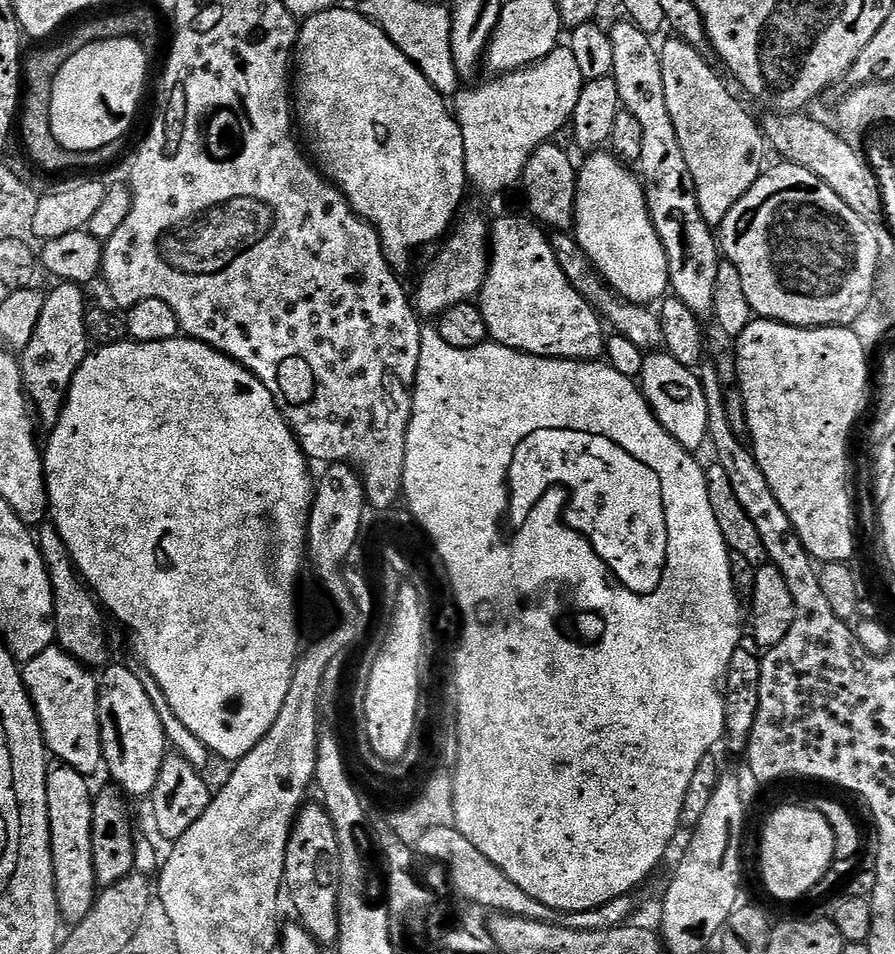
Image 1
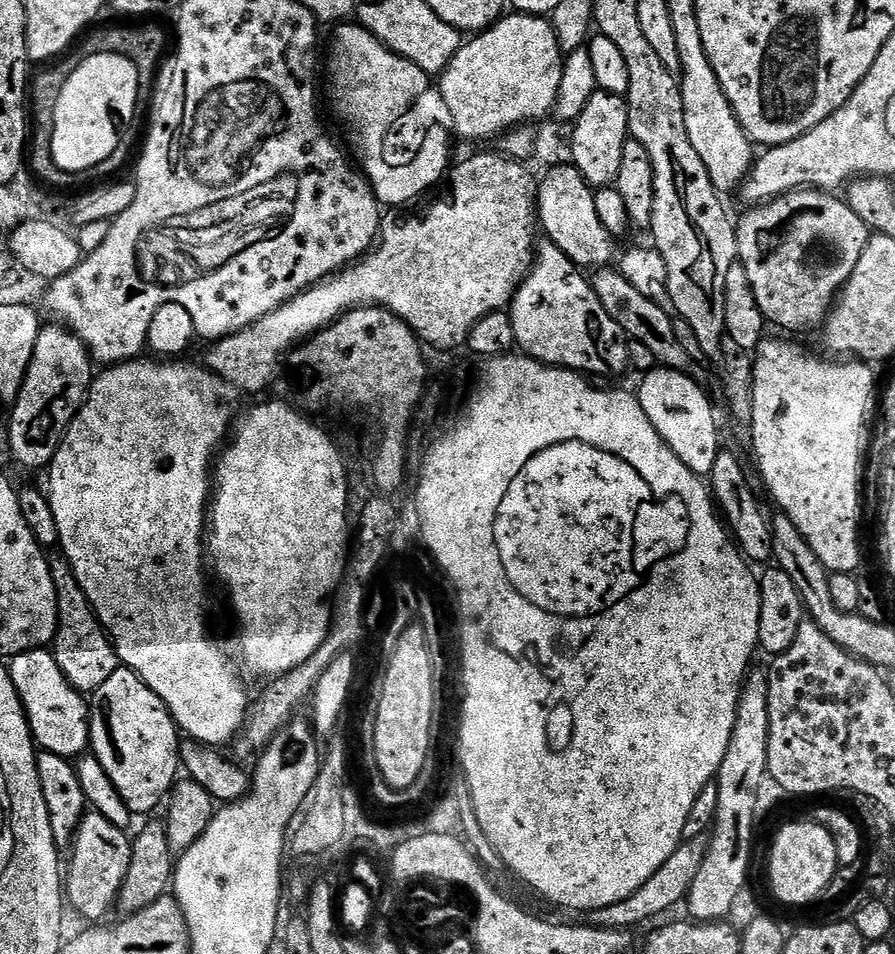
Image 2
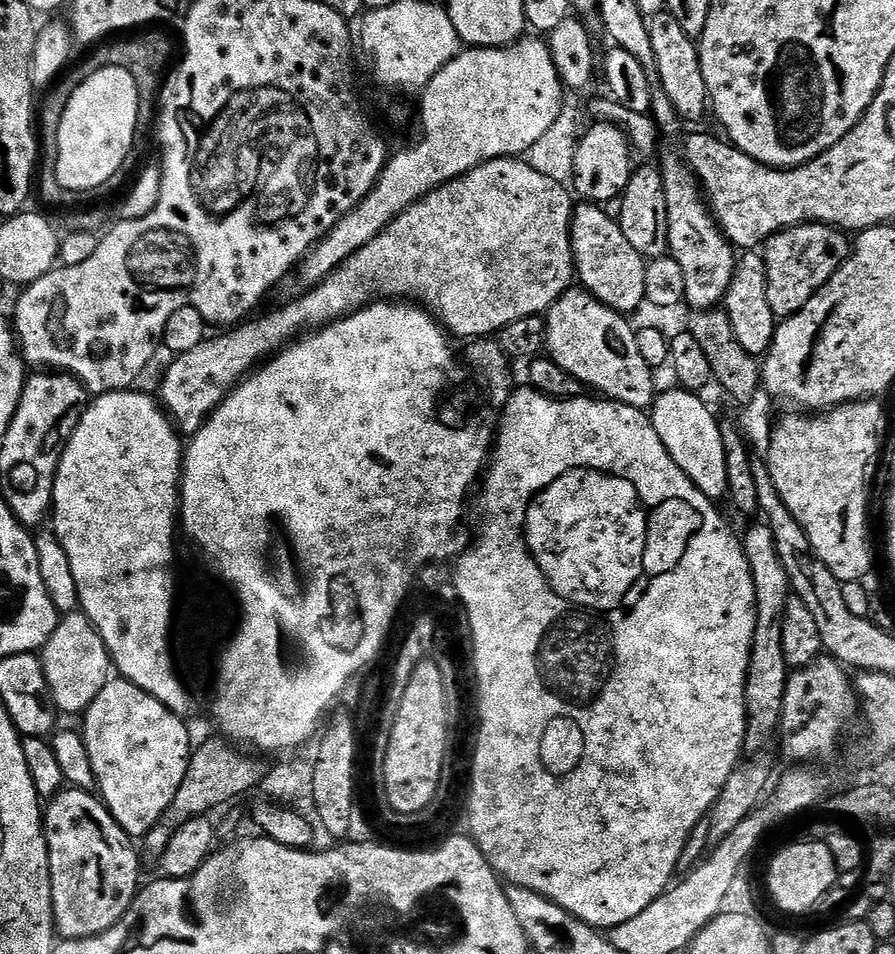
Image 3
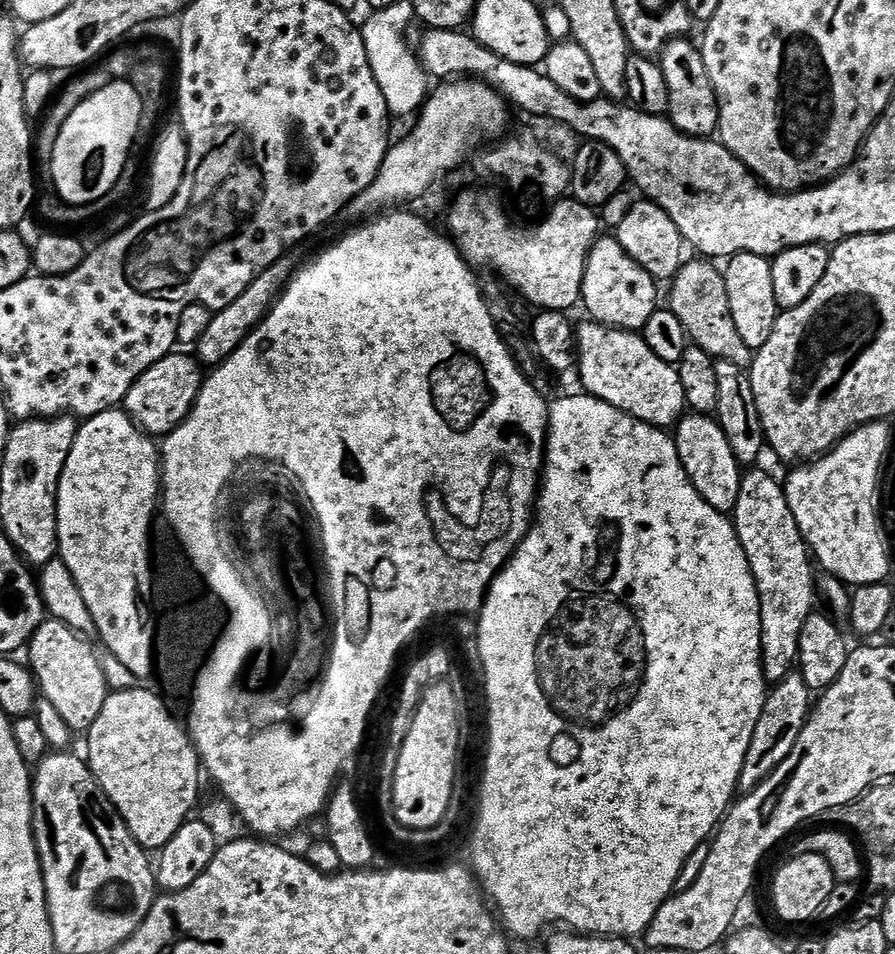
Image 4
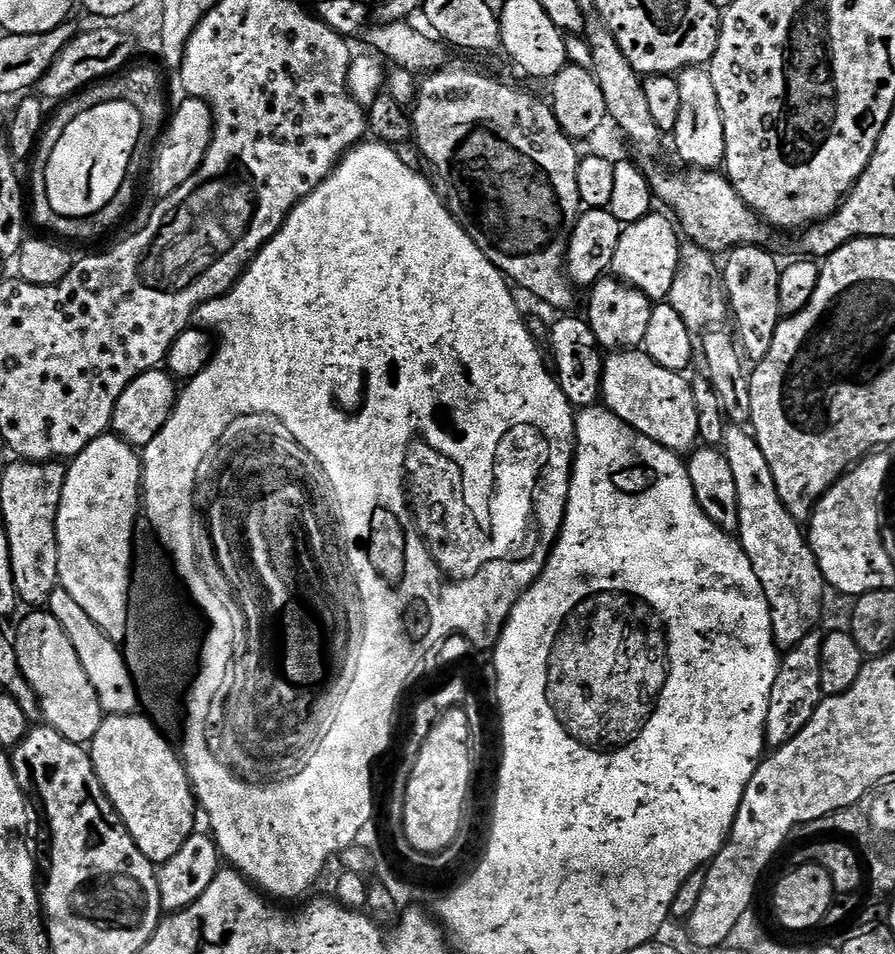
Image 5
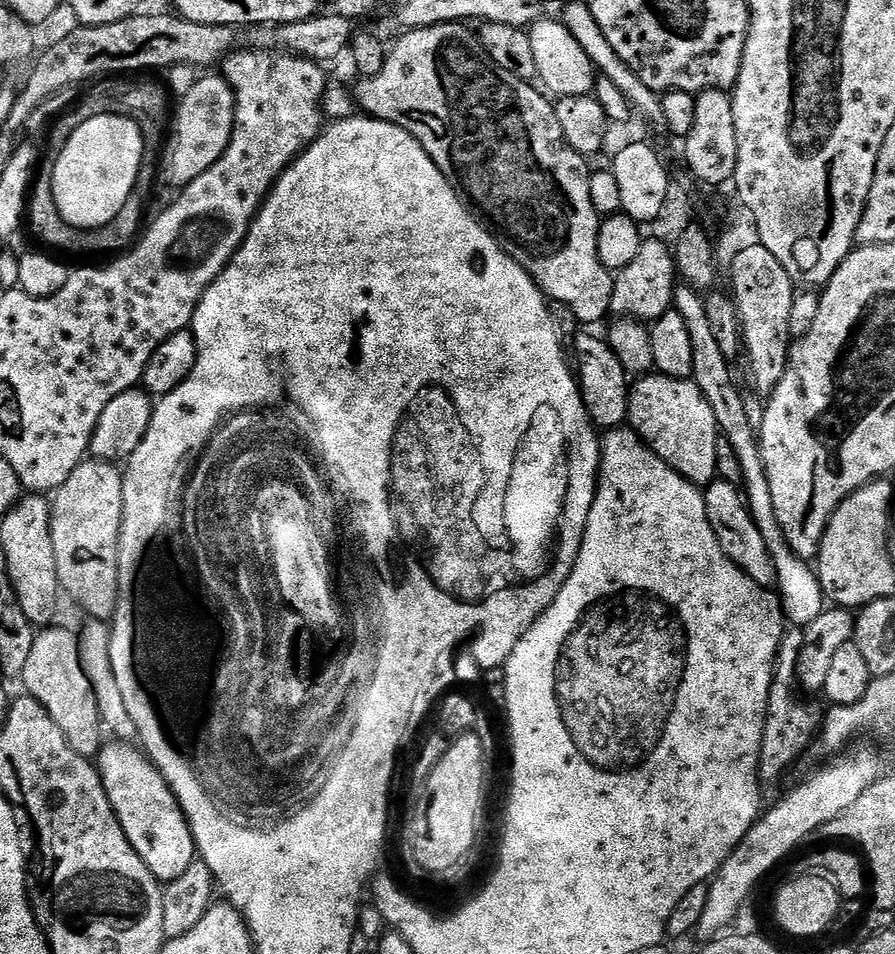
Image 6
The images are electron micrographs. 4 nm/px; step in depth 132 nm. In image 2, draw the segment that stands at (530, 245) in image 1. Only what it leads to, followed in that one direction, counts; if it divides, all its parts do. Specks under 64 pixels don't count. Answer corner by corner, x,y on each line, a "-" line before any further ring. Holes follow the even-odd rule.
544,242
536,260
534,256
528,276
517,287
516,295
512,298
510,315
519,351
534,360
539,360
541,364
571,368
572,371
581,374
593,372
596,376
620,376
624,371
629,371
630,341
624,335
622,326
618,326
618,322
610,318
606,306
602,306
602,302
598,300
598,294
594,294
591,279
551,242

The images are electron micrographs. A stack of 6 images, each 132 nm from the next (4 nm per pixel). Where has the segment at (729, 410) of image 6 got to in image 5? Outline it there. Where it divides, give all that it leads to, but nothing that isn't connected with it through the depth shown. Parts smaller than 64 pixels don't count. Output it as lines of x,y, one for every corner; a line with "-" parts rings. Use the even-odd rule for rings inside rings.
728,424
724,430
722,451
730,462
734,482
738,486
738,539
750,558
754,574
762,582
762,590
772,611
772,633
776,647
792,649
817,627
824,608
826,585
824,575
812,553
801,525
786,510
770,474
770,462
758,446
755,435
747,427

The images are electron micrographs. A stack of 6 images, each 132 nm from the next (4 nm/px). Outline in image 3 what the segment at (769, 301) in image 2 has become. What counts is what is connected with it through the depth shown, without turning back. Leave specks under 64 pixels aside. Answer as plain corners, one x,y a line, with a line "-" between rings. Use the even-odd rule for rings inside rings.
809,222
797,224
795,228
786,228
783,232
777,232
763,245
762,255
768,285
766,286
766,298
770,298
770,310
778,318
787,318
794,315
810,298
820,291
821,286
842,267
850,255
850,240
847,240
841,229
834,228
830,224
818,224

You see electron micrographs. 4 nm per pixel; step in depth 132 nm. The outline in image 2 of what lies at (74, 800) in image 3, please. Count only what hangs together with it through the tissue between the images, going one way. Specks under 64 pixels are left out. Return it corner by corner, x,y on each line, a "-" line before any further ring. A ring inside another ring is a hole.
89,811
80,822
80,829
76,832
76,838
70,845
72,861
66,864
66,900
80,916
92,920
88,922
100,922
104,915
119,901
120,891
124,889
124,879
130,870
132,862
132,840
125,829
114,826
106,818
95,811

